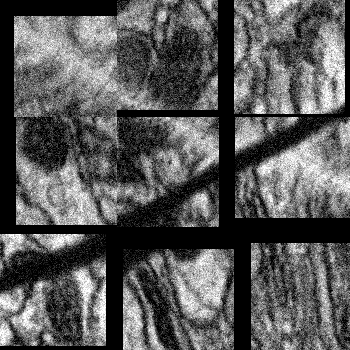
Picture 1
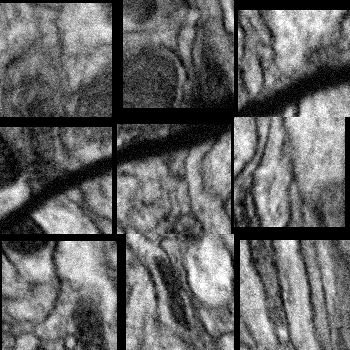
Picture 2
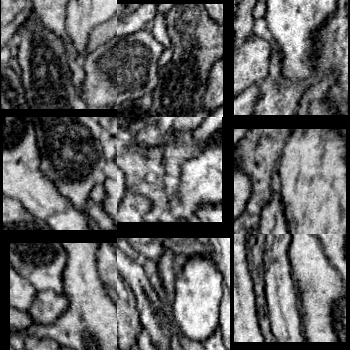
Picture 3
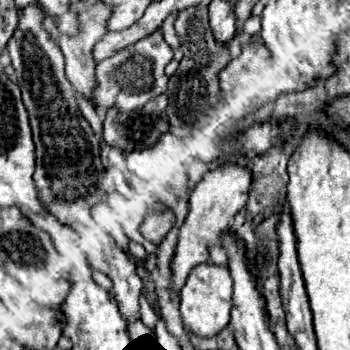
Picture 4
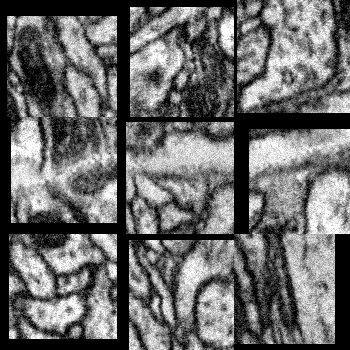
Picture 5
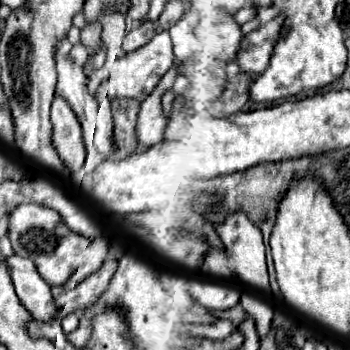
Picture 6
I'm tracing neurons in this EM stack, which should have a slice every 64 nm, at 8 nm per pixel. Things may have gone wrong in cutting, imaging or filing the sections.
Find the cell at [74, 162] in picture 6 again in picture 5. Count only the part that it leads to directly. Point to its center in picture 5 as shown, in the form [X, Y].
[88, 102]

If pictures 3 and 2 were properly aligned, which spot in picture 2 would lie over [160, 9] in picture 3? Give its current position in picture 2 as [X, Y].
[182, 27]

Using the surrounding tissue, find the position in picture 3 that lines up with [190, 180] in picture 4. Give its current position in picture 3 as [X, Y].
[173, 171]

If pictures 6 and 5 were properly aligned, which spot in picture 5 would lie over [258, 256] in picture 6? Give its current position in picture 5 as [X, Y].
[261, 244]

